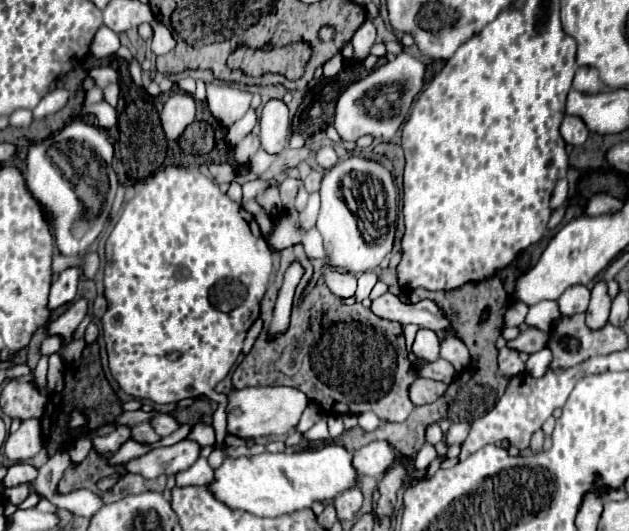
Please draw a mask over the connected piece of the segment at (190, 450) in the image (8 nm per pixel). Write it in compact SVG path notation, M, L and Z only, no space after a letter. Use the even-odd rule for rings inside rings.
M181 440L173 446L159 446L141 458L127 462L129 472L143 474L145 478L157 478L159 474L177 474L195 464L201 446L195 440Z

